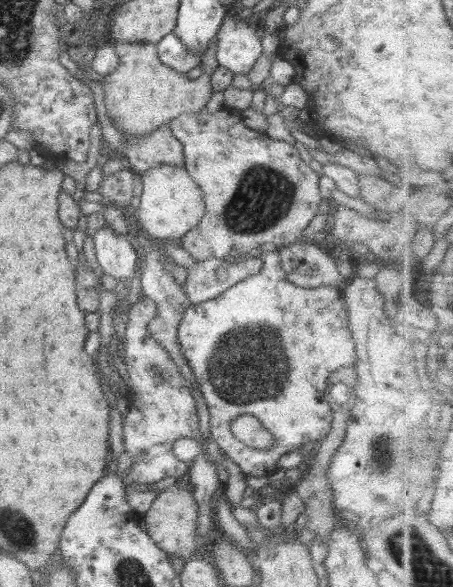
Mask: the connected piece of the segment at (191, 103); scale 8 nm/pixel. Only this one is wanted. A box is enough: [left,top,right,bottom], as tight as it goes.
[102,41,212,137]

